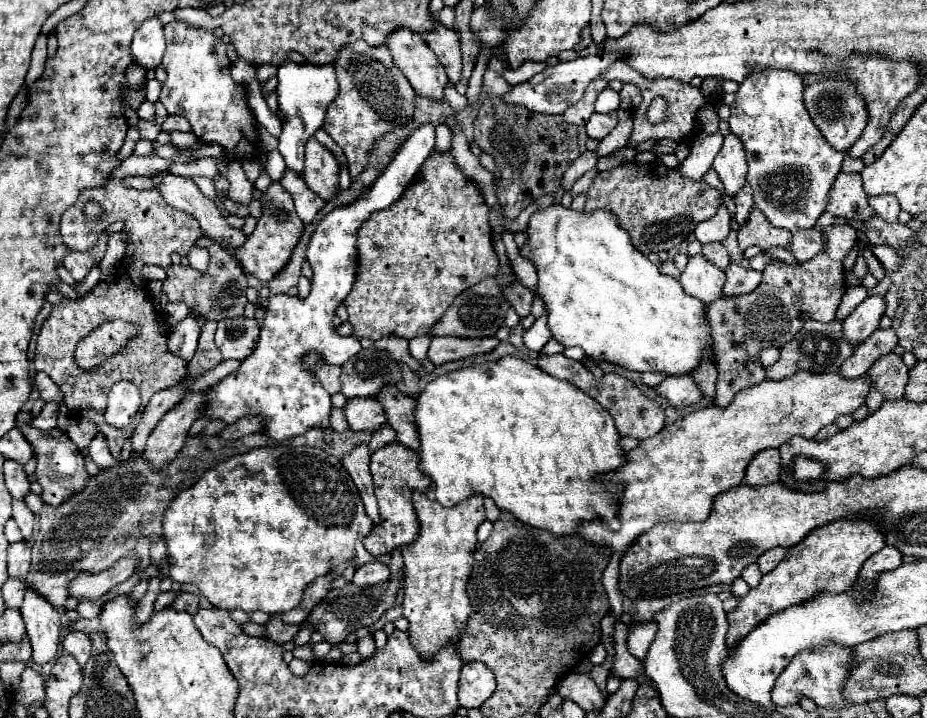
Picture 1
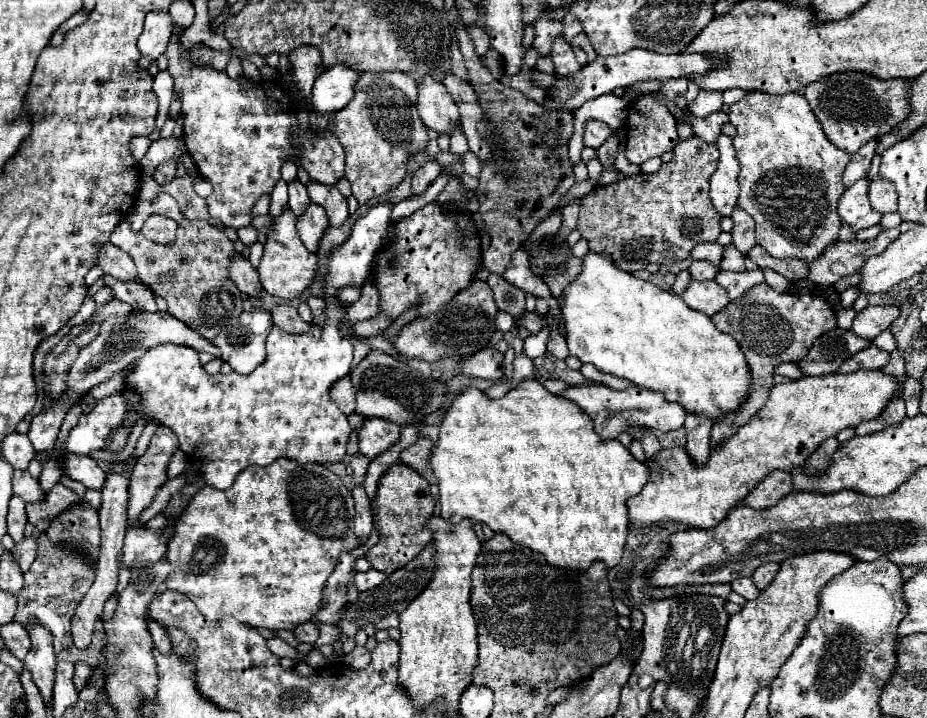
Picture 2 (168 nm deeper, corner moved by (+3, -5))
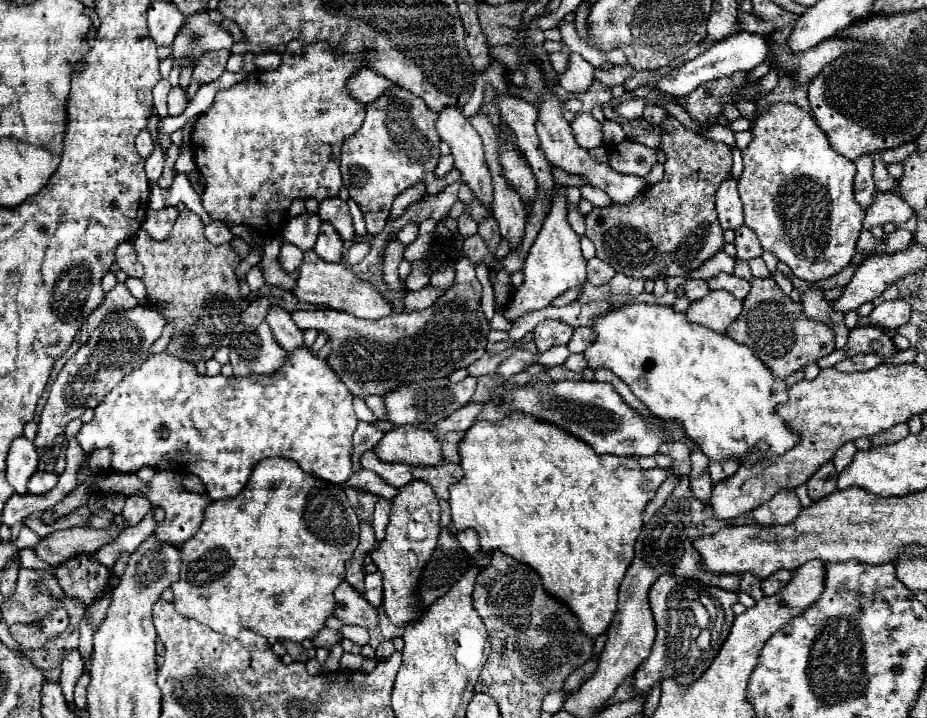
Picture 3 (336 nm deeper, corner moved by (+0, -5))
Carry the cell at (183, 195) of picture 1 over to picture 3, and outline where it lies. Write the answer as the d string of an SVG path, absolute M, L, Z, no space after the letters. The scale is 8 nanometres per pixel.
M270 304L268 314L266 314L266 322L272 328L272 334L276 338L276 342L286 350L292 352L294 348L298 348L300 344L304 344L304 336L302 330L296 328L290 312L278 304Z

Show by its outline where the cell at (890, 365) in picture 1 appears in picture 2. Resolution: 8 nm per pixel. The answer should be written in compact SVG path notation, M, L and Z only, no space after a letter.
M895 398L895 400L885 408L885 412L883 412L877 420L859 424L859 426L855 428L855 436L869 436L869 434L881 432L881 430L885 430L885 428L889 428L889 426L901 424L903 418L905 418L905 404L903 404L901 398Z

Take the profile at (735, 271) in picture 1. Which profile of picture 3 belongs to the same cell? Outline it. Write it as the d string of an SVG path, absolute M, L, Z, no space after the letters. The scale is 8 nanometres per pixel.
M718 274L708 280L708 286L710 286L710 290L728 290L738 300L744 300L746 294L750 292L750 282L736 274Z

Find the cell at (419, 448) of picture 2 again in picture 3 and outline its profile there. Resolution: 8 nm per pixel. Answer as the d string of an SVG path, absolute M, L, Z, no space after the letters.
M444 458L438 464L438 468L412 468L412 476L416 480L424 480L426 484L430 484L436 496L444 500L448 500L448 486L460 480L460 474L462 474L460 466L450 462L448 458Z

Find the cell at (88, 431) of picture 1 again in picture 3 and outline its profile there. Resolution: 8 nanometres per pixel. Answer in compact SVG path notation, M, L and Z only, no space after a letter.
M300 346L300 348L292 350L290 354L286 354L284 368L280 368L280 372L272 372L272 376L246 376L246 378L236 378L236 376L226 378L222 374L218 374L216 378L202 376L202 374L198 374L196 364L192 364L188 360L180 360L180 358L168 354L168 352L160 352L160 354L150 356L142 366L132 370L128 376L124 376L124 380L112 392L108 392L108 396L94 408L94 418L90 422L82 424L76 438L78 438L78 444L84 448L84 452L88 452L88 454L92 450L98 450L98 448L108 448L112 452L112 470L114 472L134 472L134 470L148 464L156 470L176 470L176 472L196 474L204 482L206 492L212 500L236 496L246 486L252 468L260 460L272 458L272 456L294 460L294 462L298 462L298 466L304 472L310 472L312 476L322 478L322 480L332 482L332 484L342 484L352 474L352 458L350 458L352 456L352 434L354 434L356 424L358 424L358 418L352 410L352 398L354 398L352 392L348 392L348 388L336 376L336 370L332 370L332 366L328 364L328 358L320 358L308 346Z

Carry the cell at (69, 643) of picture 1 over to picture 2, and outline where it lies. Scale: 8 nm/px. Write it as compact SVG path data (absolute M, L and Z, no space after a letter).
M77 662L77 664L75 664L75 688L77 688L79 692L87 686L89 678L91 678L91 668L89 668L85 662Z

